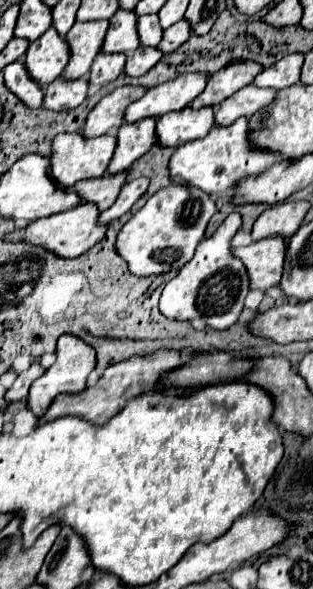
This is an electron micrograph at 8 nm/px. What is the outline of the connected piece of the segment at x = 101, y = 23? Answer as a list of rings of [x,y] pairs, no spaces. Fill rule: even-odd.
[[[91,20],[91,22],[73,24],[73,28],[65,36],[71,48],[71,60],[63,72],[67,80],[83,78],[89,74],[95,56],[101,52],[101,44],[105,40],[107,28],[109,28],[109,20]]]

